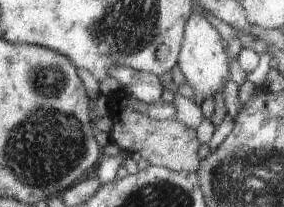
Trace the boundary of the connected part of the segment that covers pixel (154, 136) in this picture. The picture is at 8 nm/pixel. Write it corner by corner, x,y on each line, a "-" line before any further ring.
124,91
110,96
108,115
113,119
113,127
109,133
111,143
116,144
129,155
139,153
151,166
163,166
171,171
195,173
200,169
197,151
200,141
196,130
175,120
158,120
147,117
133,109
131,95

